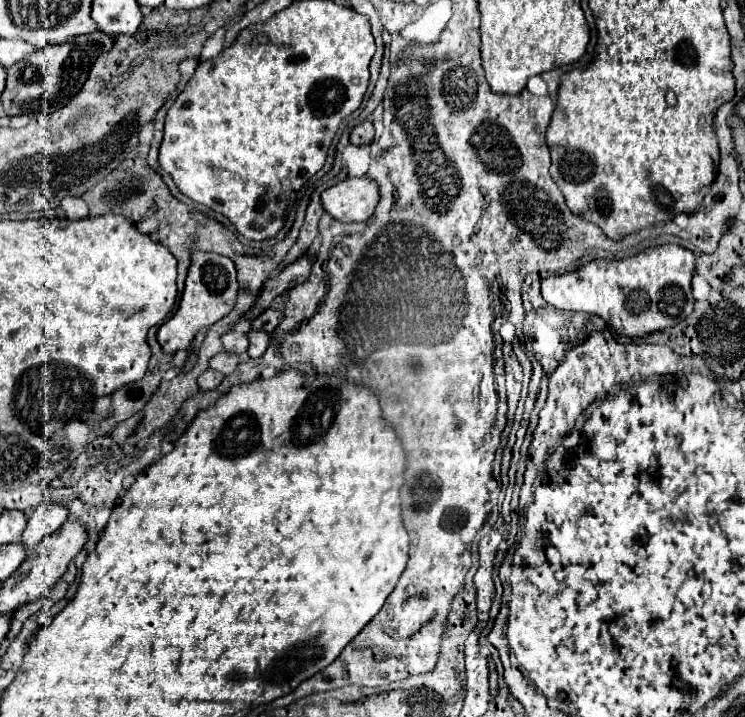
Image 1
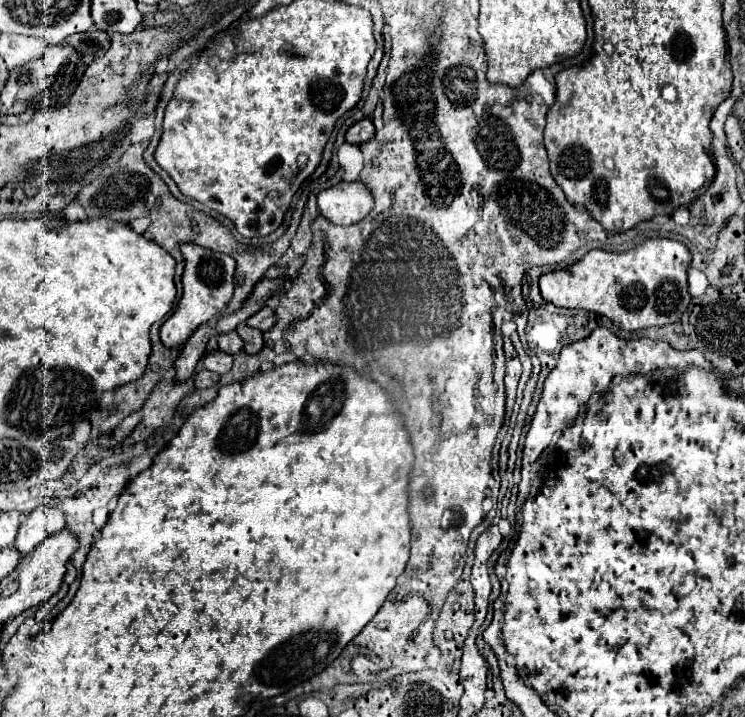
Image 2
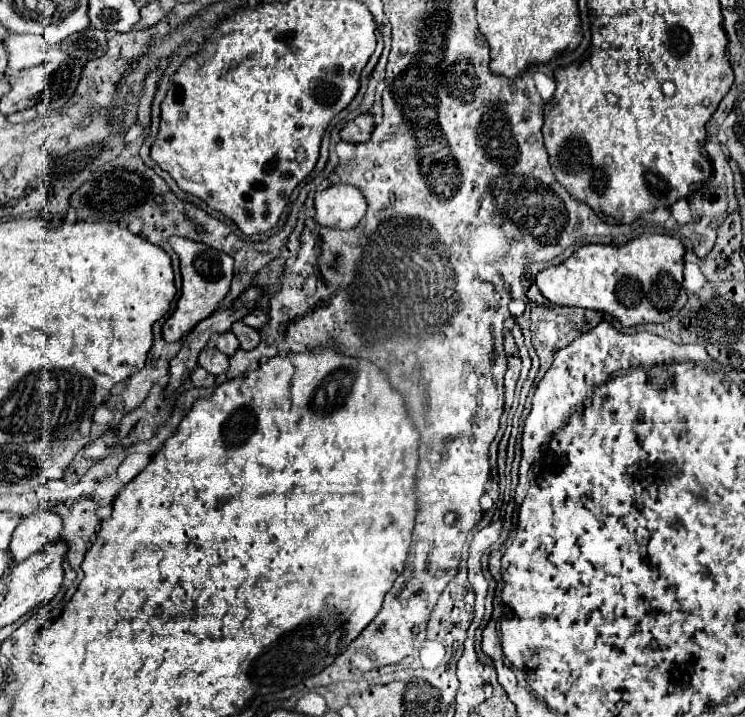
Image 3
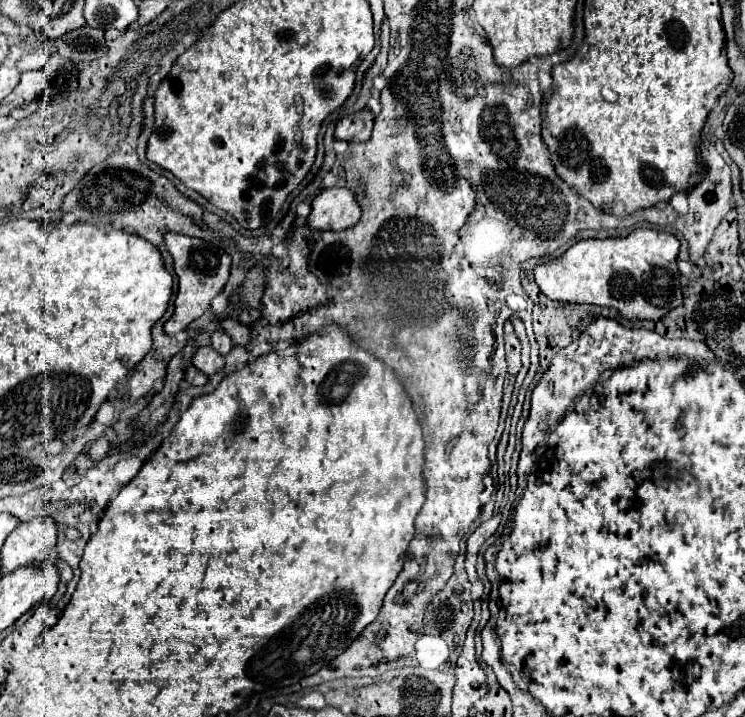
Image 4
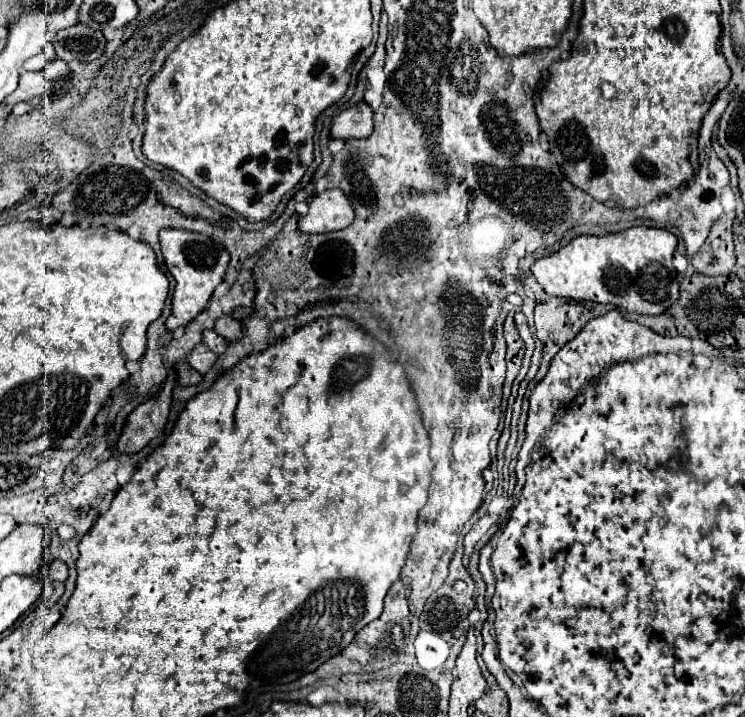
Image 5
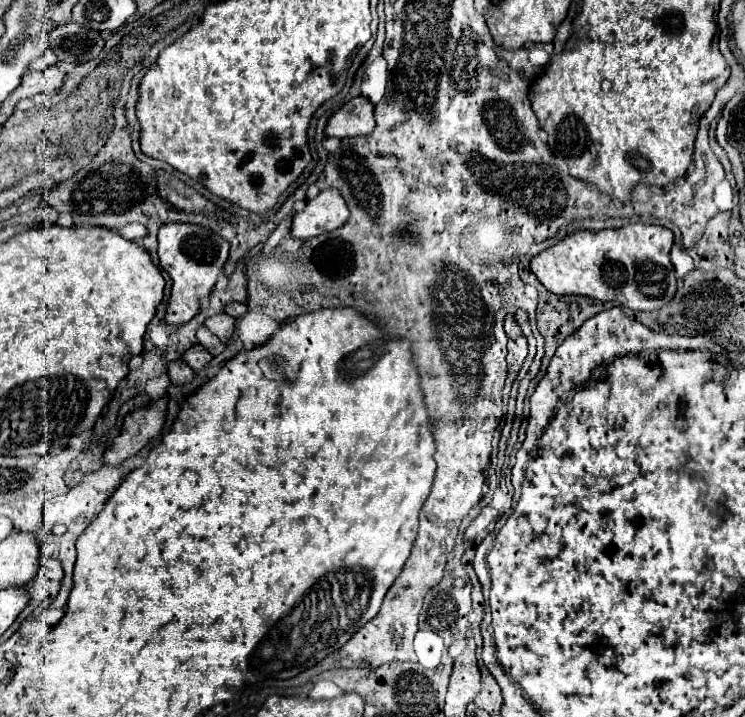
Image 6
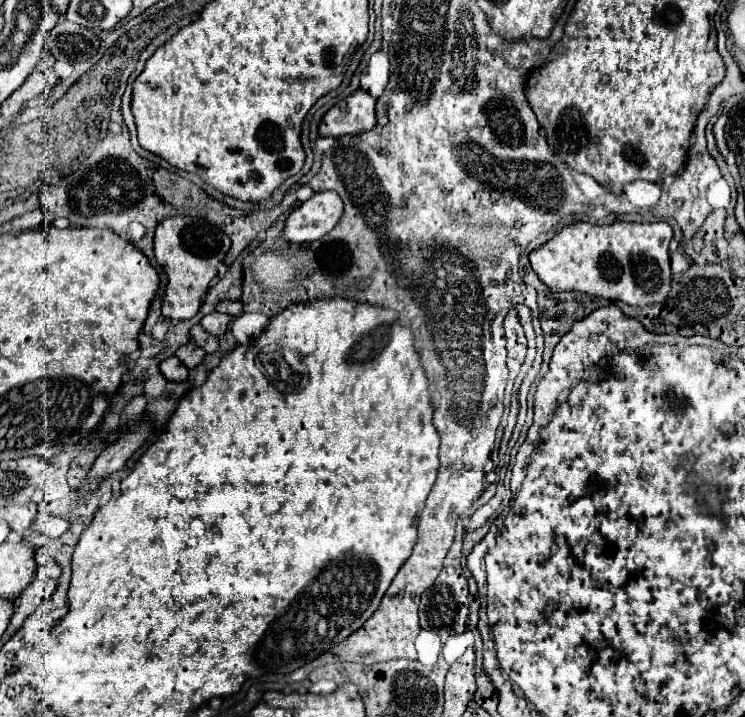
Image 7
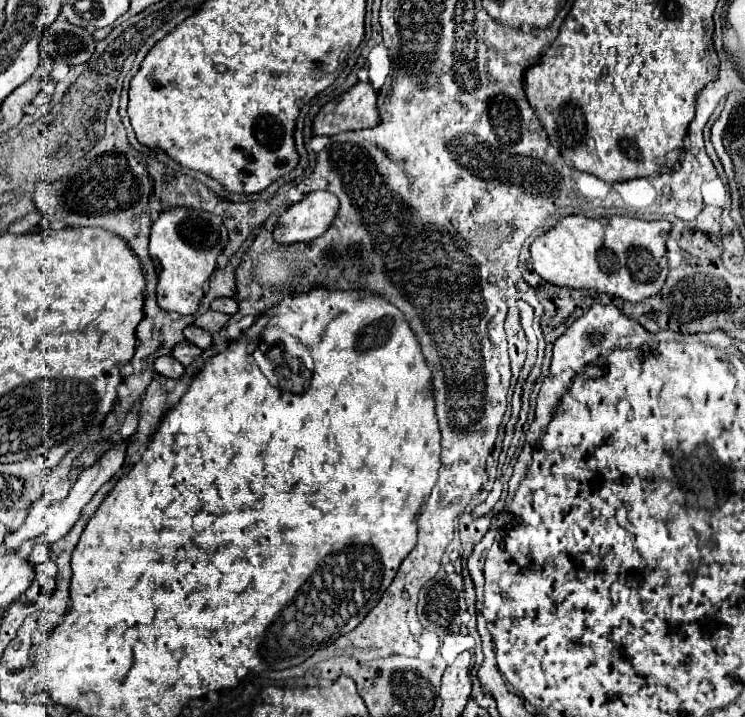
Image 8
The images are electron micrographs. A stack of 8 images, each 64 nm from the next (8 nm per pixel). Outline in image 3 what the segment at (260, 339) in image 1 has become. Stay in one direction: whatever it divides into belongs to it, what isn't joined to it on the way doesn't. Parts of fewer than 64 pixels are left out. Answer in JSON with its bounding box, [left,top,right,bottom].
[230,320,260,350]

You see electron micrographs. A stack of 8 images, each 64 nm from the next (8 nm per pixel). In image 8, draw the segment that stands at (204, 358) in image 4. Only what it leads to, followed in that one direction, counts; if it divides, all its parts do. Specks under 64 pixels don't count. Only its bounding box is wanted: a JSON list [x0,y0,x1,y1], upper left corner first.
[172,342,202,366]

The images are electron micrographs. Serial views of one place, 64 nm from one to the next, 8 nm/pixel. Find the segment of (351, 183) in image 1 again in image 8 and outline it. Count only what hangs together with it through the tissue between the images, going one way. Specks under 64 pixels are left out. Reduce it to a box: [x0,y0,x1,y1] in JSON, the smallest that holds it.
[274,192,338,244]

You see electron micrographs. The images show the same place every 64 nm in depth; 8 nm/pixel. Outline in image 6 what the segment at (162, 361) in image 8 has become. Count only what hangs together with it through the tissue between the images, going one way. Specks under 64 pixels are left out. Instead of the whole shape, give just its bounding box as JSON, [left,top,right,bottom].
[166,360,194,384]

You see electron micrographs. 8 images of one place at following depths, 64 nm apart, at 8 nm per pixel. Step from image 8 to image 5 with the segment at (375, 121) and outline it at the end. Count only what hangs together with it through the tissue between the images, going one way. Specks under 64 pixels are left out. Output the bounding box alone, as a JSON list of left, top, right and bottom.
[332,102,372,138]

